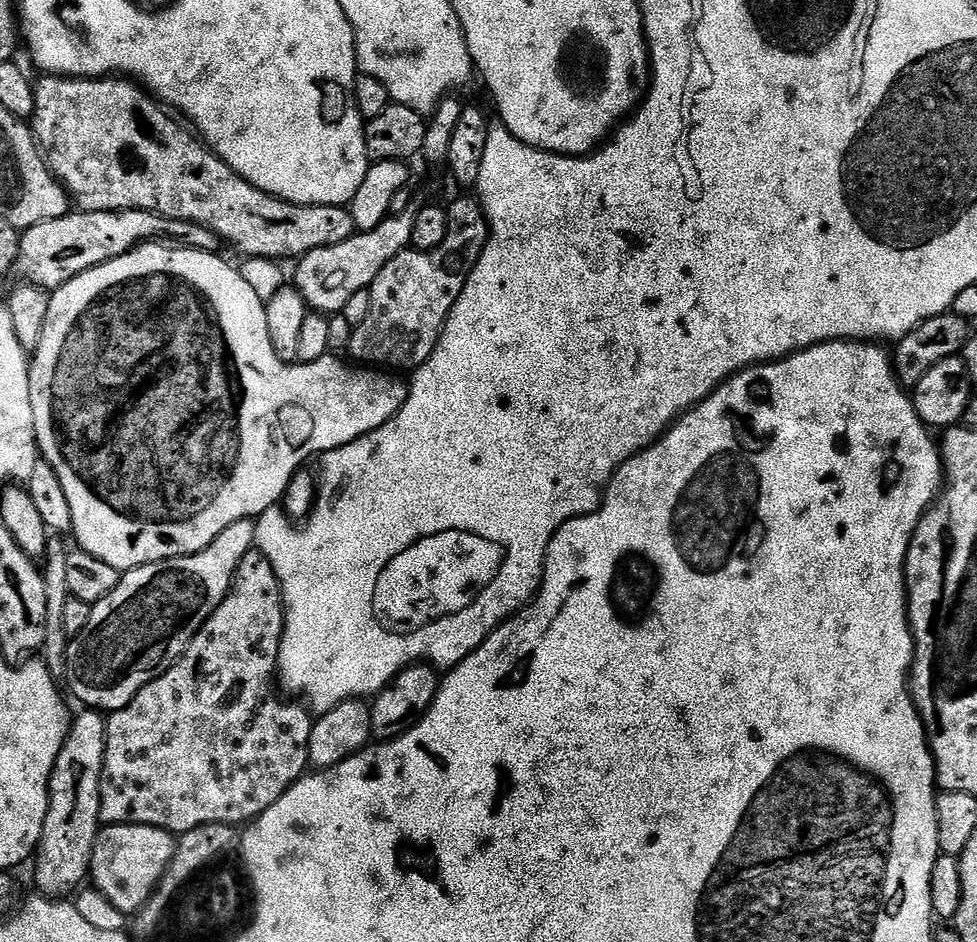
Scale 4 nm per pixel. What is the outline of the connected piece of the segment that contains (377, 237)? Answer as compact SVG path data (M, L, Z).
M415 211L403 212L394 218L383 220L381 224L374 226L374 230L357 231L346 242L338 242L338 246L310 250L299 257L297 264L300 265L296 268L294 287L301 299L313 313L343 313L346 302L350 302L354 294L371 288L384 267L411 245L415 217Z

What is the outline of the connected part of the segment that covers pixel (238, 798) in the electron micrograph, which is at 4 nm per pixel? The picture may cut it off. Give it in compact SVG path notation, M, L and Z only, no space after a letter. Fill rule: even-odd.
M259 550L250 551L246 558L242 558L242 562L238 562L236 577L232 579L228 595L216 607L214 614L210 614L210 618L197 630L179 660L158 678L154 678L154 682L142 686L142 690L138 690L136 697L127 706L115 709L107 717L104 769L100 779L100 819L105 825L141 824L161 828L173 834L183 834L207 824L244 826L262 815L270 806L274 806L274 802L278 802L278 798L282 798L282 794L286 794L286 790L290 790L290 786L294 786L297 780L309 771L308 747L314 723L313 713L303 703L287 704L286 701L279 700L276 697L277 689L274 687L283 637L284 599L280 593L280 583L274 574L274 566L270 566L266 554Z

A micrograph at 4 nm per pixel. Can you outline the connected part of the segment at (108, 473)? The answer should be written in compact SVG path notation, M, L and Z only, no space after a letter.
M138 244L135 248L129 248L128 251L123 252L118 258L78 274L73 280L66 282L61 288L55 289L51 293L52 301L50 302L50 310L46 314L42 338L38 342L36 349L31 353L28 366L28 373L30 374L30 406L34 409L34 434L36 435L38 452L58 474L58 482L62 482L62 486L66 490L66 498L70 502L70 514L72 515L71 535L73 537L76 536L77 542L80 543L77 545L83 551L94 554L94 558L102 558L102 562L110 562L110 566L115 568L127 570L137 568L143 564L153 564L159 560L169 560L170 558L189 556L195 552L200 552L206 546L210 546L210 542L214 542L214 538L218 538L218 534L222 534L222 530L226 530L226 526L230 526L239 520L261 516L267 508L277 507L284 499L284 491L288 489L288 483L291 482L297 472L307 465L304 463L311 456L313 458L319 457L325 452L346 446L350 442L354 442L358 438L378 430L387 420L394 418L394 414L400 412L400 407L404 405L408 397L409 385L405 381L403 384L402 381L395 380L395 378L400 379L395 375L389 374L384 370L369 370L364 366L353 366L351 363L348 363L349 365L343 364L342 361L335 360L335 355L332 354L323 356L321 360L315 360L309 364L281 360L270 342L270 330L266 330L265 301L260 300L258 294L254 294L254 289L243 280L239 270L233 267L233 265L231 268L222 257L223 255L214 252L199 252L189 248L167 248L165 244Z

